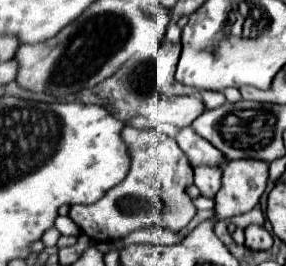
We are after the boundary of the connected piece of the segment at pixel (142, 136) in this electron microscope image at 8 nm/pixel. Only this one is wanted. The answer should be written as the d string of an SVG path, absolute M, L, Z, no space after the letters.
M125 126L121 138L127 144L131 168L125 180L113 186L99 202L89 206L71 206L69 218L87 234L93 242L113 242L125 238L129 232L145 226L161 226L179 232L195 216L195 206L187 196L187 186L193 184L193 168L175 142L175 138L159 130L137 130Z

